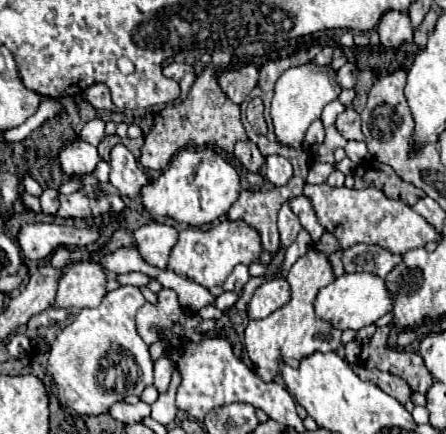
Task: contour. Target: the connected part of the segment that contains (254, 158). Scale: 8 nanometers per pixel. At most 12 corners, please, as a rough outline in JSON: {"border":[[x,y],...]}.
{"border":[[239,141],[233,155],[251,173],[265,163],[257,145]]}

